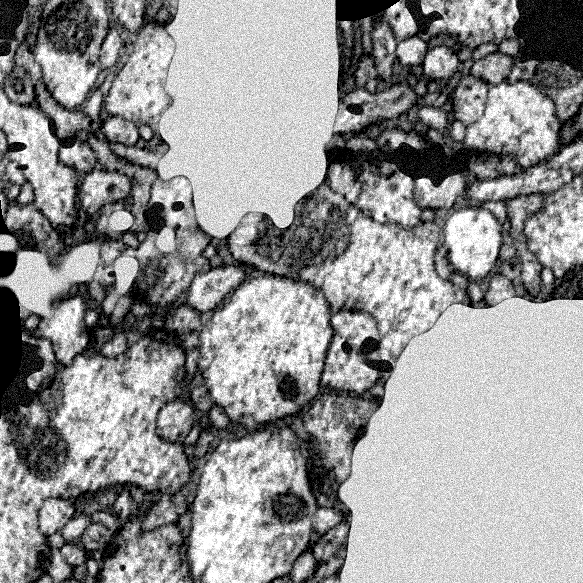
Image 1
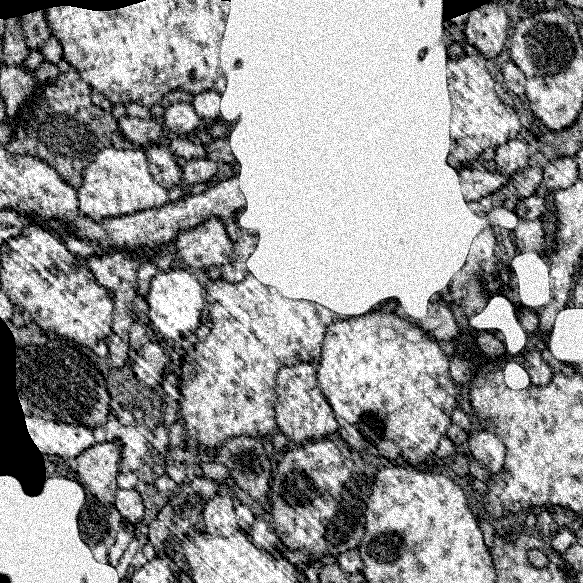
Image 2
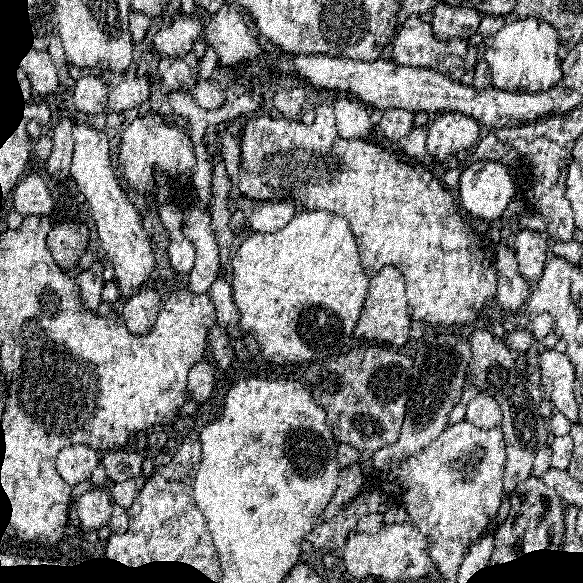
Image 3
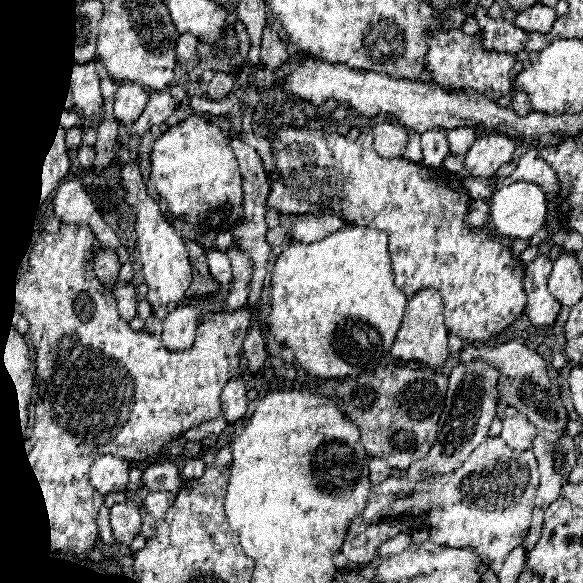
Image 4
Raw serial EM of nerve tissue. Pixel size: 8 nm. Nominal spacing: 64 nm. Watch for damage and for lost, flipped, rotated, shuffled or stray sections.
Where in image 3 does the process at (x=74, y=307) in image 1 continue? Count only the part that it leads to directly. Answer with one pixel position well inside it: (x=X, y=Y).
(x=89, y=283)

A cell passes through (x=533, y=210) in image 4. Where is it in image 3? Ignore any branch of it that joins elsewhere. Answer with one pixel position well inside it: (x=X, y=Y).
(x=485, y=188)

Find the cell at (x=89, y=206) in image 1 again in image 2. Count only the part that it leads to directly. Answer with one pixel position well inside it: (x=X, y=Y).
(x=534, y=207)

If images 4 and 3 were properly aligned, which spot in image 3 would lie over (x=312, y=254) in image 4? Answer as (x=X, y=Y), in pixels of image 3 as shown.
(x=275, y=239)

